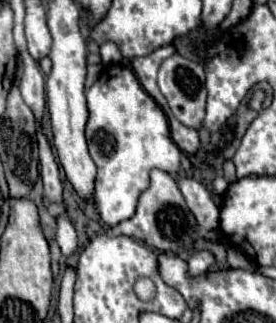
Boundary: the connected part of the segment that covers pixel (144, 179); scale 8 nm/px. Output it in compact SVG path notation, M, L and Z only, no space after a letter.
M104 67L100 79L86 91L86 99L90 111L86 139L98 167L94 203L100 219L112 227L134 215L138 195L148 187L150 169L158 167L166 173L176 173L180 169L180 149L170 137L164 111L142 89L130 67Z

